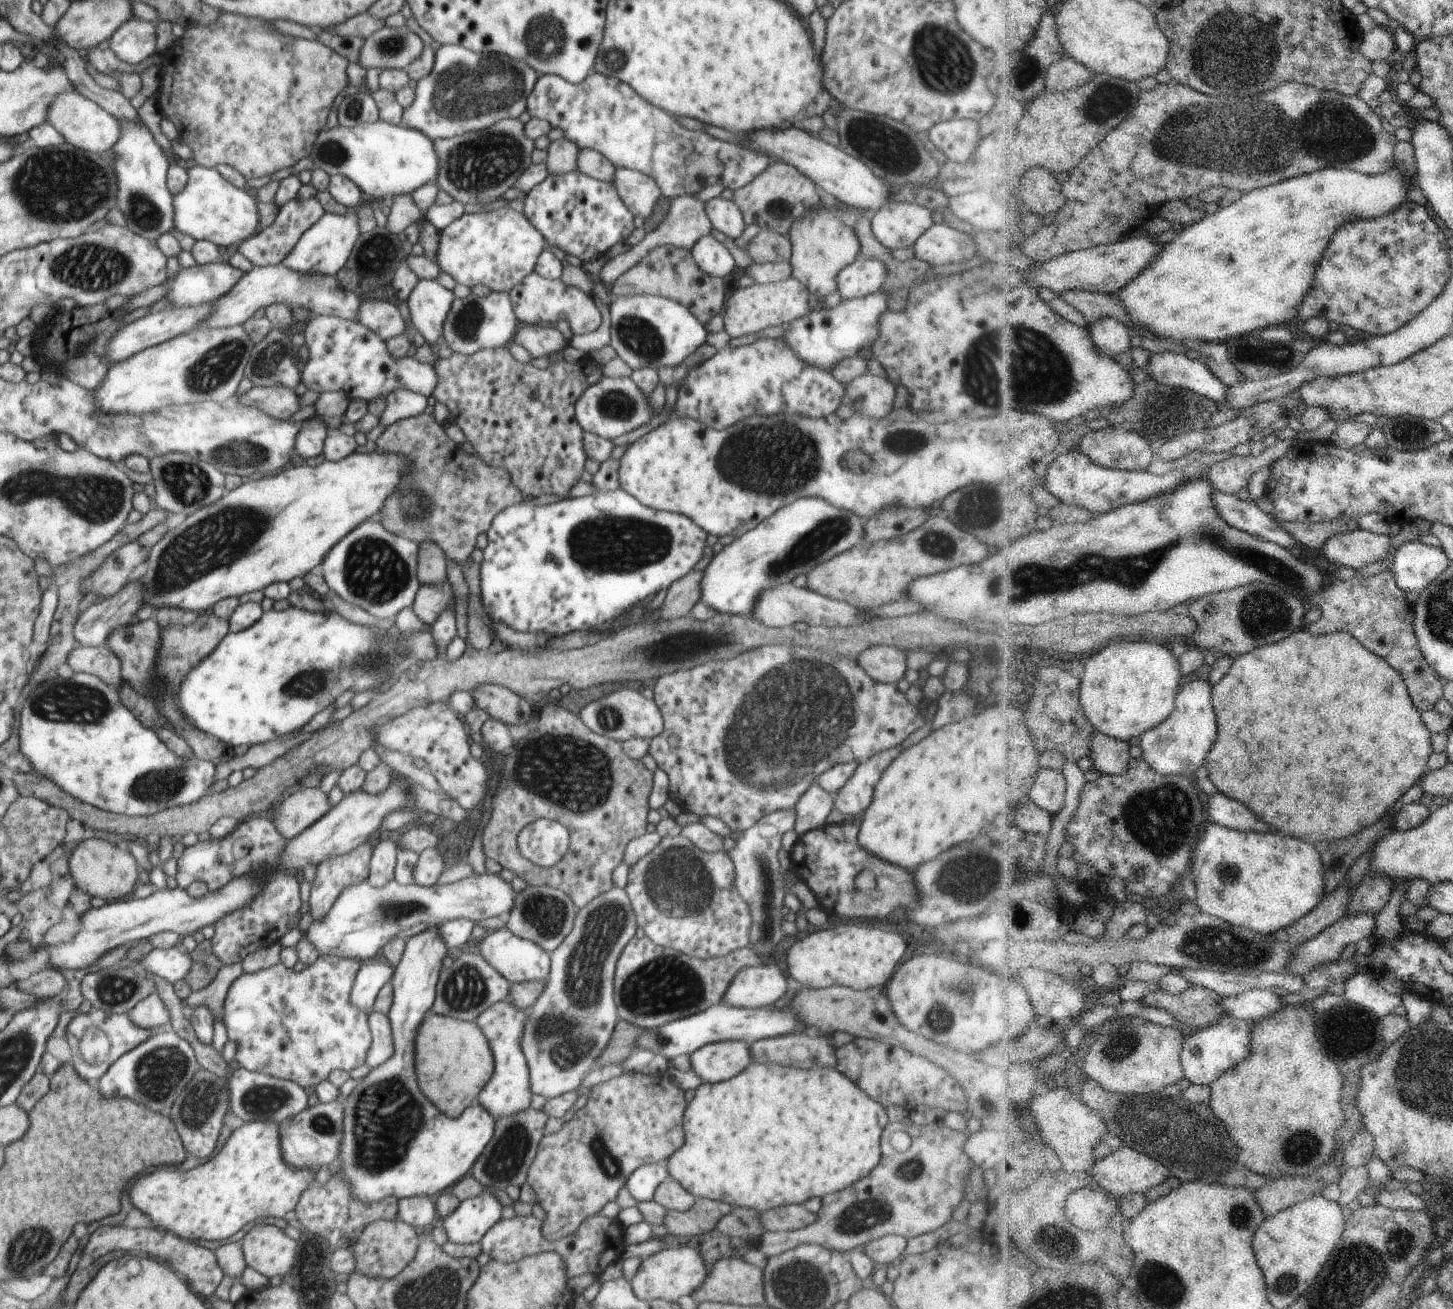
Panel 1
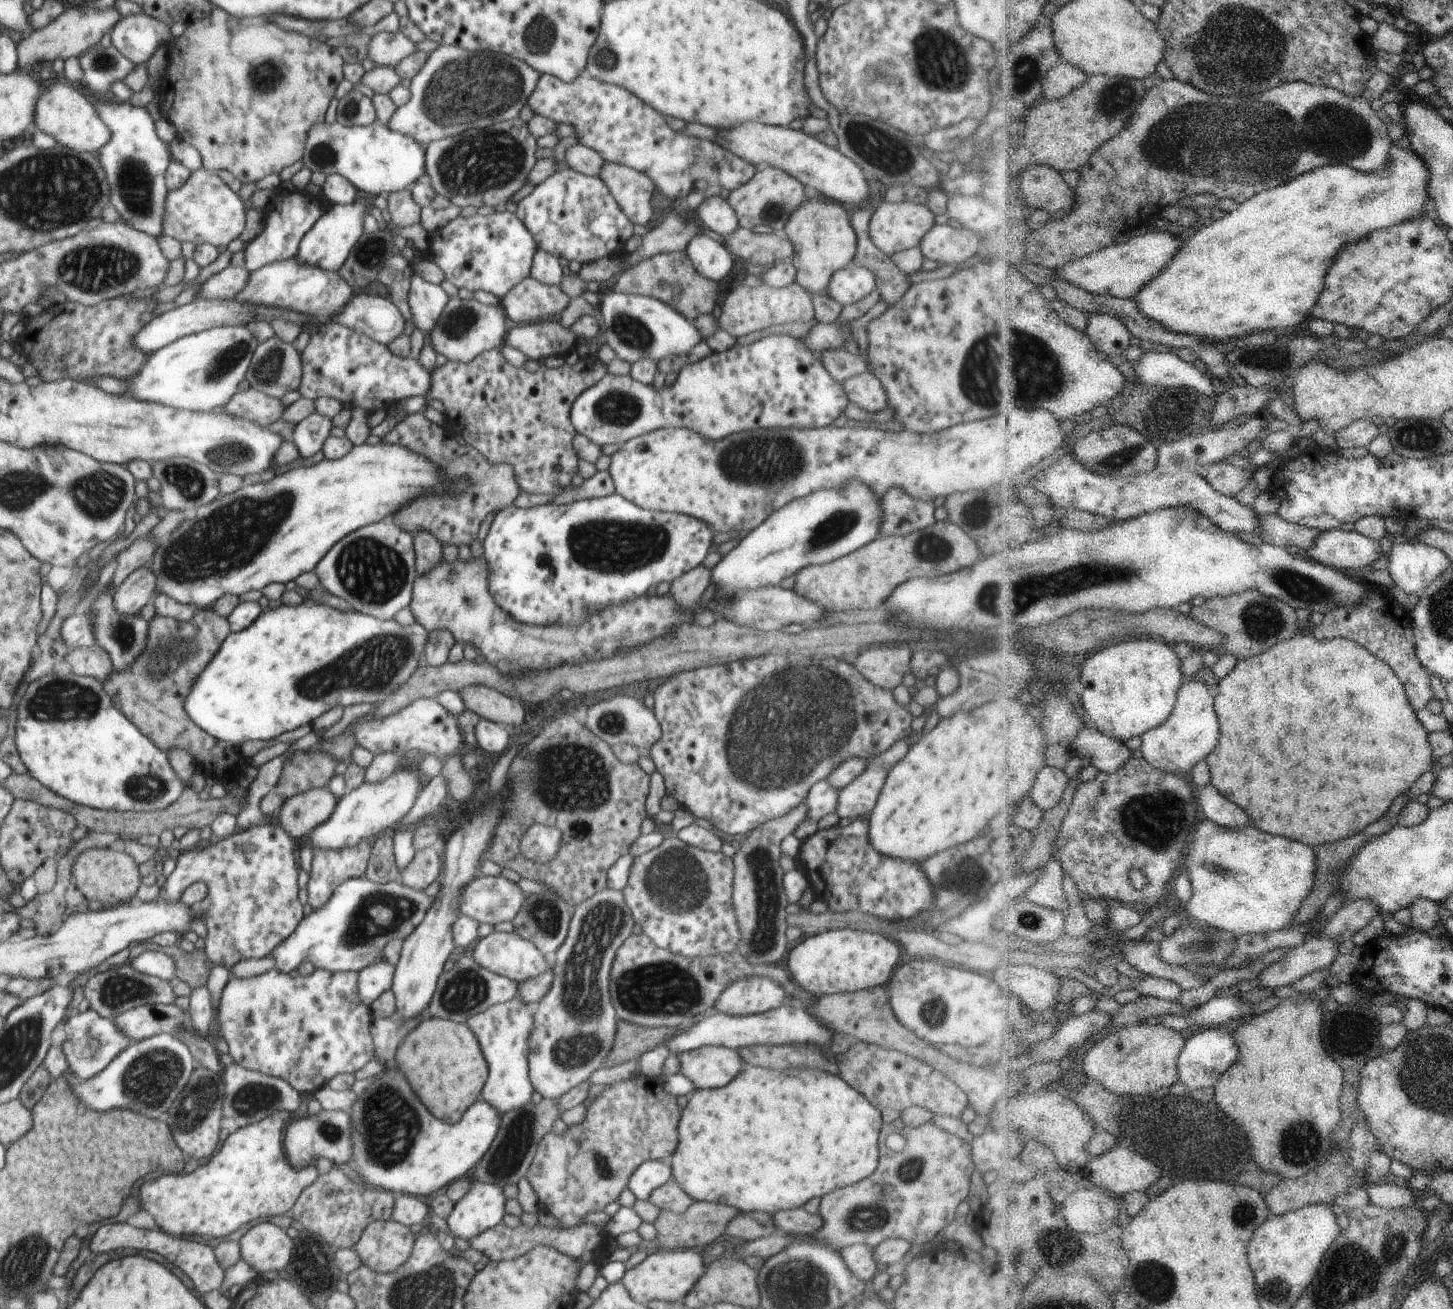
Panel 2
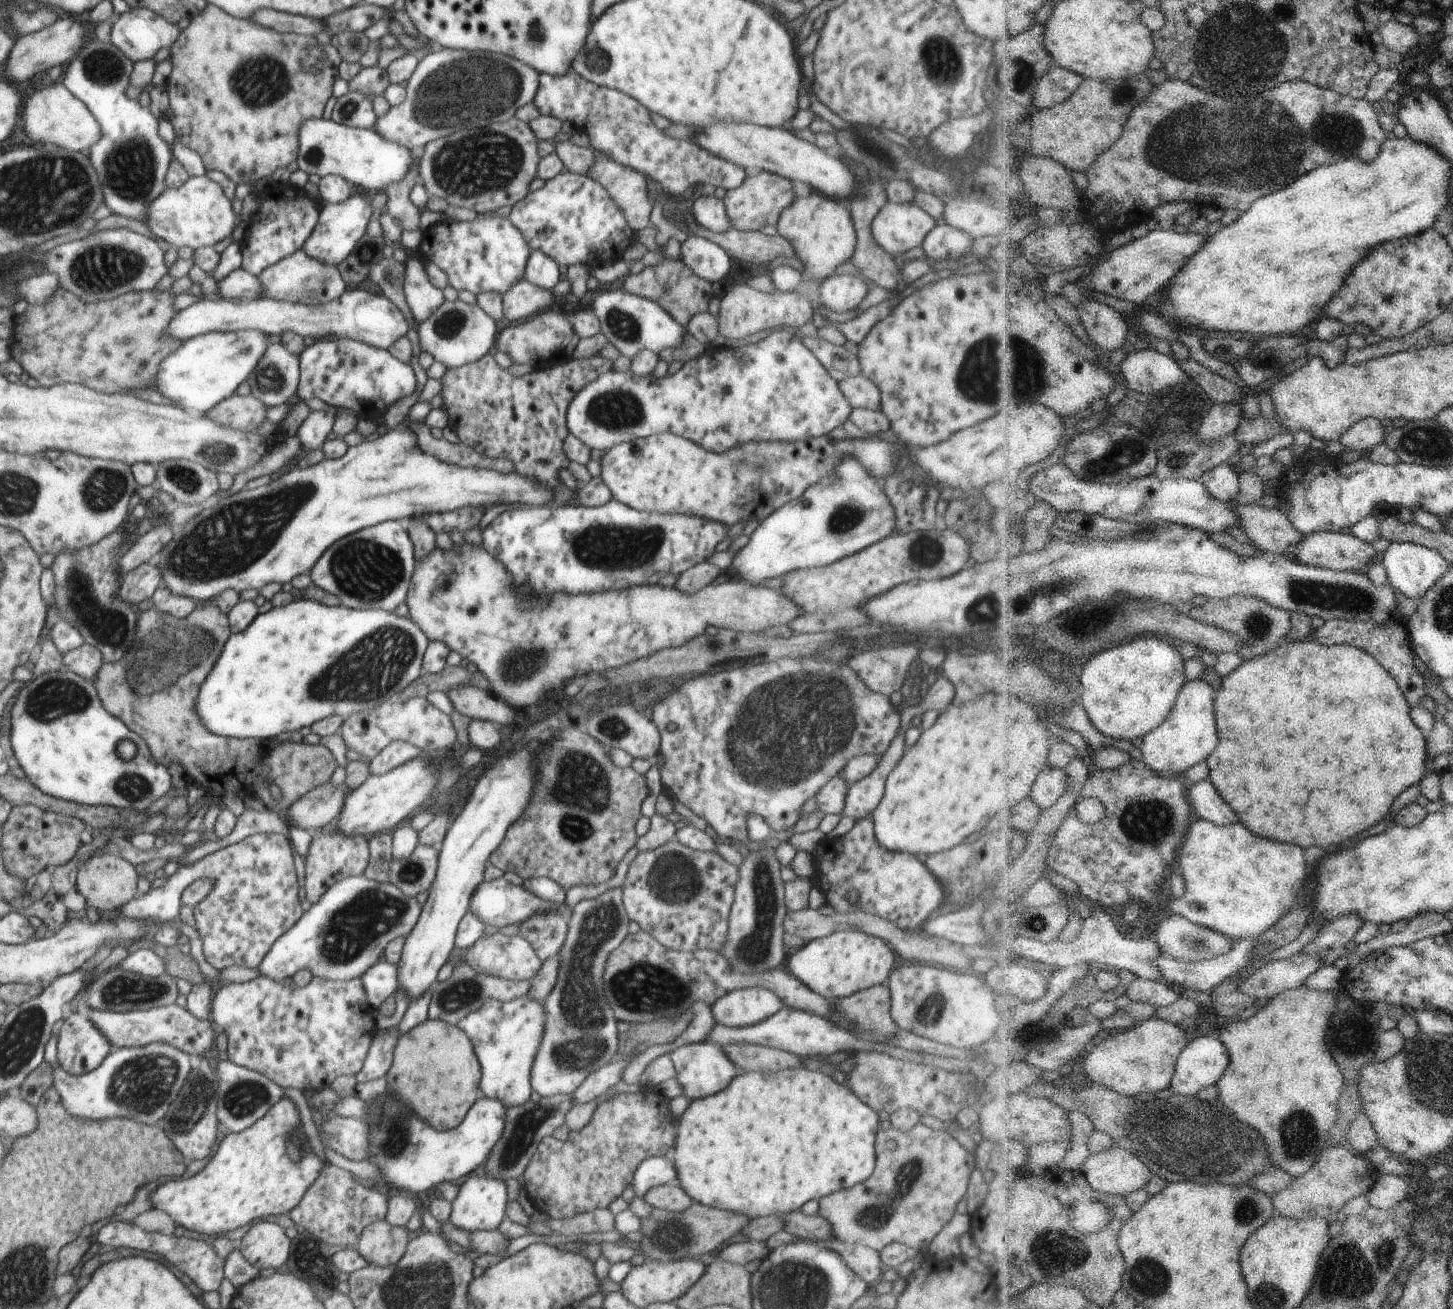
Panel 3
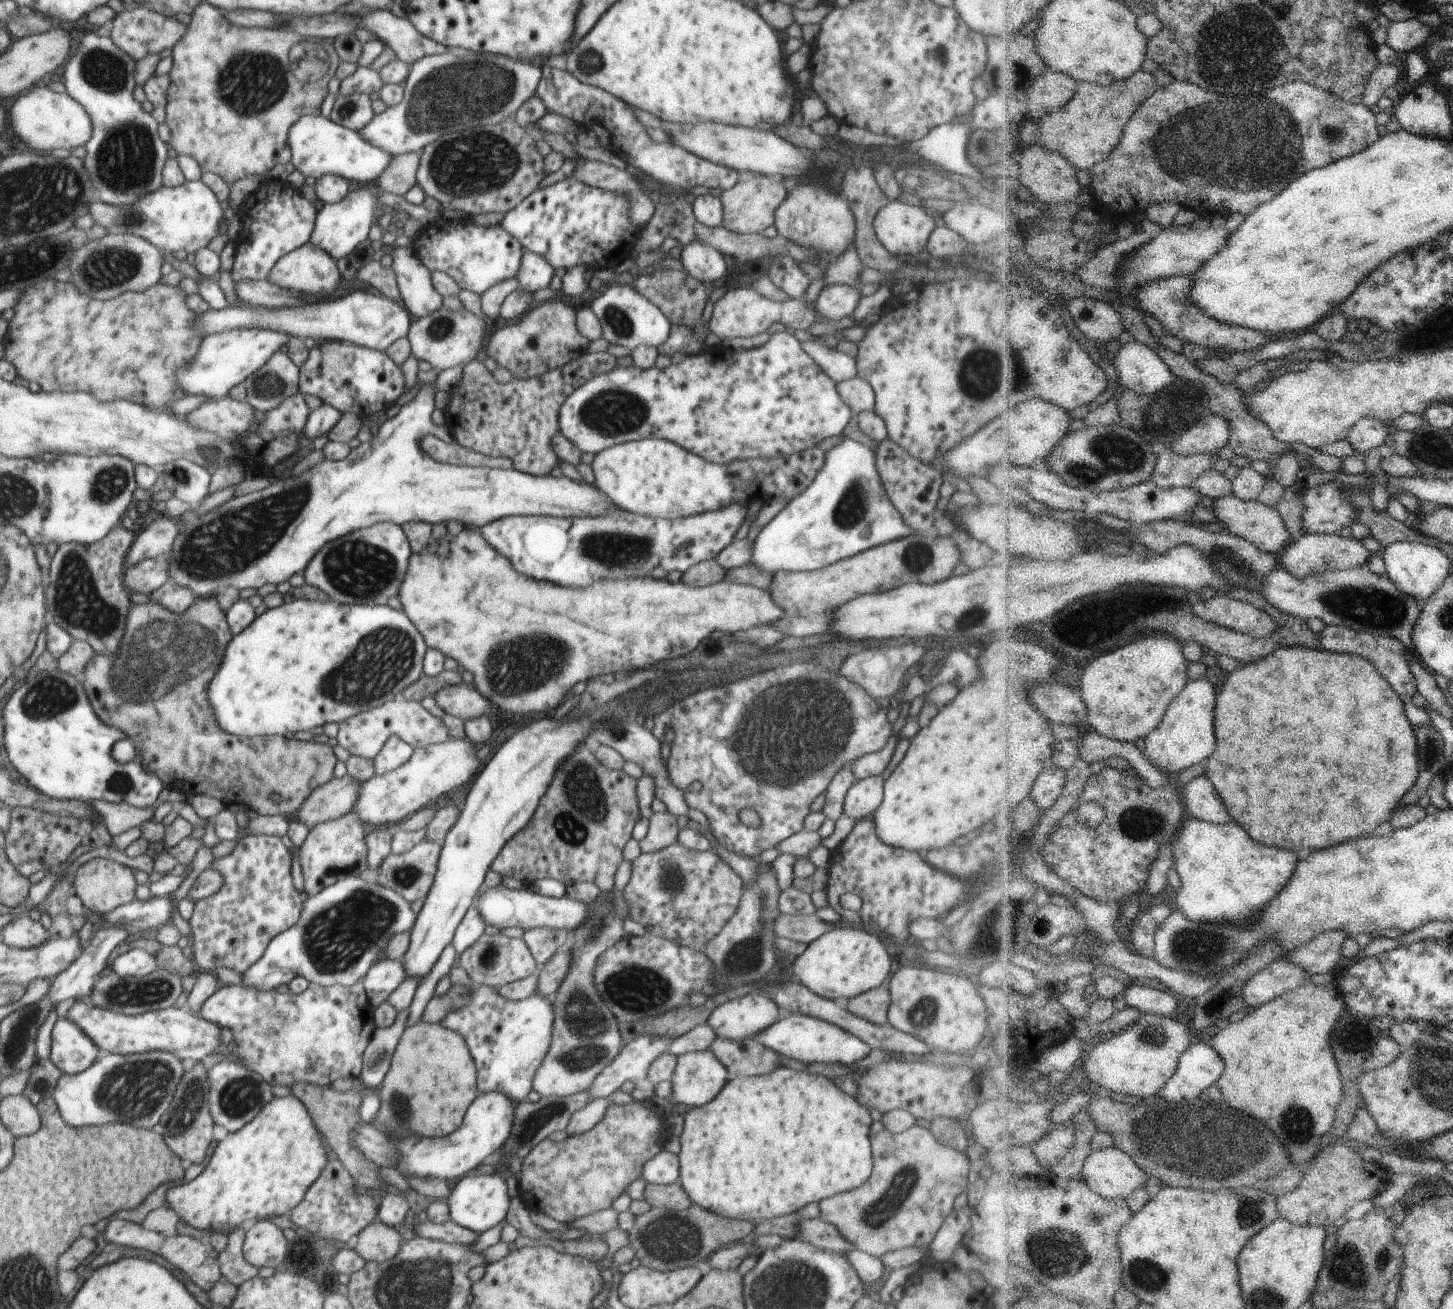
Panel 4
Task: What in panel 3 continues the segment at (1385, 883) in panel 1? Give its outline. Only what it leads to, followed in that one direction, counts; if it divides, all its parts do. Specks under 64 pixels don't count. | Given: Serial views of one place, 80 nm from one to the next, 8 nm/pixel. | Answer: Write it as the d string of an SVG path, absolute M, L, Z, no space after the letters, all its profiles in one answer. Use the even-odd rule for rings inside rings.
M1356 914L1340 917L1326 924L1302 952L1311 957L1321 957L1324 966L1337 966L1337 962L1350 952L1346 946L1358 936L1362 926L1364 922Z

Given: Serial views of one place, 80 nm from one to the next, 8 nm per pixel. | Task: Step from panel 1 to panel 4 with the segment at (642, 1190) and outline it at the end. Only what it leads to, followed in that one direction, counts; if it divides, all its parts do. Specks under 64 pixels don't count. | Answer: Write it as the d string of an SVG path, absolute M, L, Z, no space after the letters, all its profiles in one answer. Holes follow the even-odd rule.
M661 1150L643 1168L642 1178L647 1184L667 1185L679 1180L679 1158L674 1153Z

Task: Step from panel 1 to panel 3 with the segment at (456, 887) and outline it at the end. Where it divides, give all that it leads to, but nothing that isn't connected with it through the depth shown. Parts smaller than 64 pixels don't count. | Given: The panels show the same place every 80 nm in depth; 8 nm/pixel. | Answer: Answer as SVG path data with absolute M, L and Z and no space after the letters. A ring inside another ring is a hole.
M364 874L336 881L321 896L320 901L314 903L291 929L275 940L268 954L257 966L257 971L275 981L290 978L304 968L308 968L313 977L322 977L329 981L360 978L373 964L383 959L385 946L391 940L407 937L413 931L420 913L421 906L416 898L406 896L390 882L379 883L366 878ZM500 877L494 881L482 881L482 884L473 892L469 910L472 911L485 925L491 924L499 929L508 924L520 924L529 917L537 915L541 911L550 913L553 909L554 913L564 912L564 916L569 916L572 912L569 901L559 905L548 902L546 899L536 896L533 892L526 890L522 885L514 885Z

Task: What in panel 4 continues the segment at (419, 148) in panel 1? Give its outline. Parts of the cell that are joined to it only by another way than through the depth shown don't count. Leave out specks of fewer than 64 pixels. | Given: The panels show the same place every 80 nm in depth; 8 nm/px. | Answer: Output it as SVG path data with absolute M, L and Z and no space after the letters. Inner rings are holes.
M321 114L298 119L288 131L287 143L291 150L290 161L305 178L319 179L324 175L335 174L367 185L377 182L392 158L386 151L365 141L359 132L340 126Z

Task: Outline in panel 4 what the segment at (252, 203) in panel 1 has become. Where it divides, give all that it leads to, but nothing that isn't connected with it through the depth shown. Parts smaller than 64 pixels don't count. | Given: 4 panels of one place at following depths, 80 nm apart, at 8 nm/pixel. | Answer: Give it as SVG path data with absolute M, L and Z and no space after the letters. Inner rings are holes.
M201 180L184 181L176 187L160 187L140 197L129 208L114 206L102 201L92 201L87 206L88 214L106 230L107 235L130 233L151 242L161 252L184 250L194 254L207 247L212 238L223 232L228 224L224 217L224 206Z

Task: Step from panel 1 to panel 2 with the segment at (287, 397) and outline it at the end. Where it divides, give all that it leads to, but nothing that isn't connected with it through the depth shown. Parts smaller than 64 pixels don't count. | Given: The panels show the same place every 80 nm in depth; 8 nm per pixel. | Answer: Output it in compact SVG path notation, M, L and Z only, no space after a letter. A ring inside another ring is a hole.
M250 388L242 392L236 391L223 406L223 411L230 416L252 421L258 426L268 427L285 411L280 399Z

